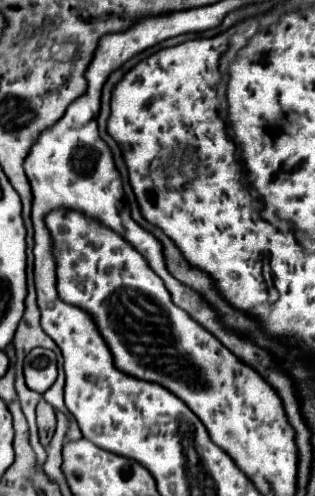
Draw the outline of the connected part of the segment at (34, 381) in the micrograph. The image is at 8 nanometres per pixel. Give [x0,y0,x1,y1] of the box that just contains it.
[24,348,56,394]

